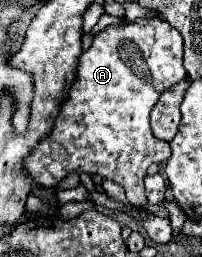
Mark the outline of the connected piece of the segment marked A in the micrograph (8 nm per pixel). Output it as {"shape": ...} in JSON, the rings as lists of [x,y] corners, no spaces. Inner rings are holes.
{"shape":[[[151,17],[147,21],[125,21],[119,27],[107,27],[97,33],[93,45],[79,57],[77,79],[73,81],[67,101],[61,105],[59,121],[55,121],[49,135],[45,135],[33,153],[25,157],[23,167],[35,183],[45,187],[59,185],[71,173],[99,175],[119,183],[125,189],[127,201],[133,205],[147,205],[143,179],[151,163],[163,163],[169,157],[169,143],[157,139],[149,127],[149,113],[159,101],[159,95],[185,77],[183,71],[183,39],[175,27]]]}

